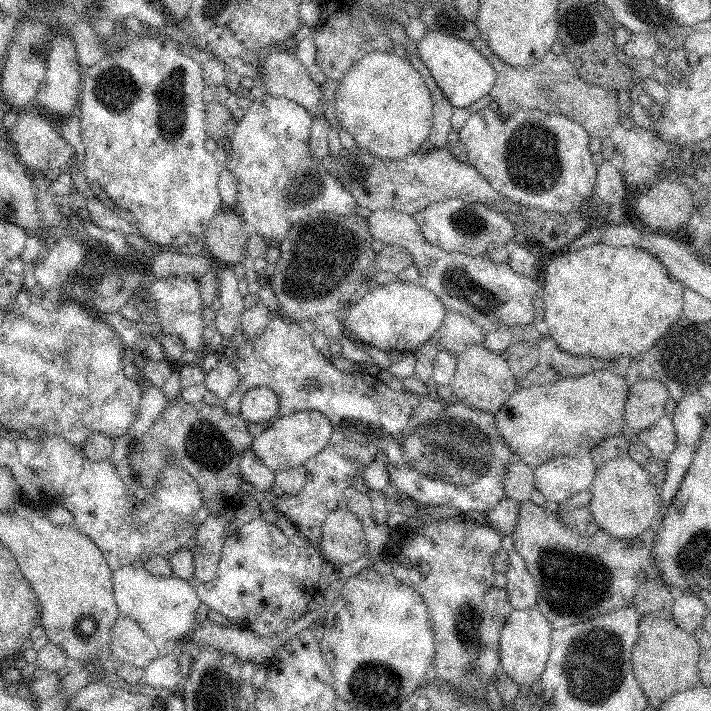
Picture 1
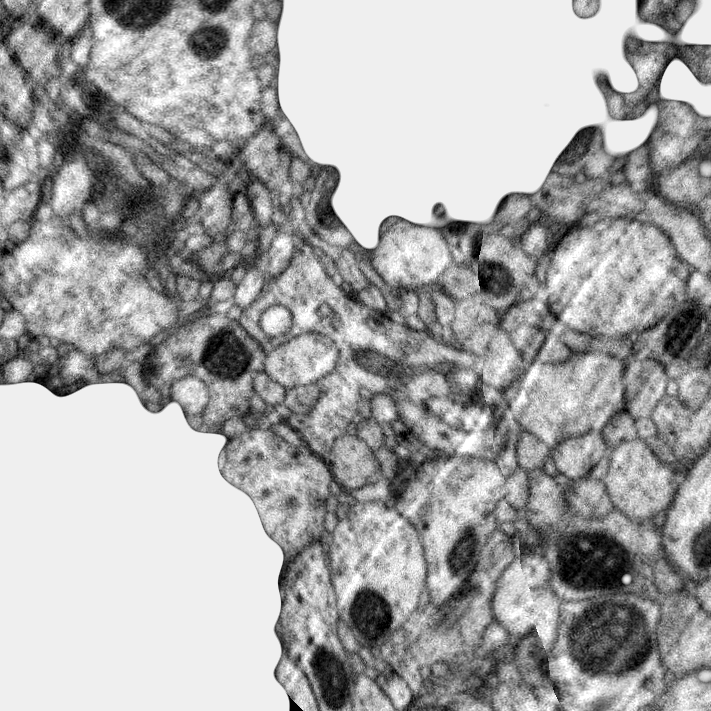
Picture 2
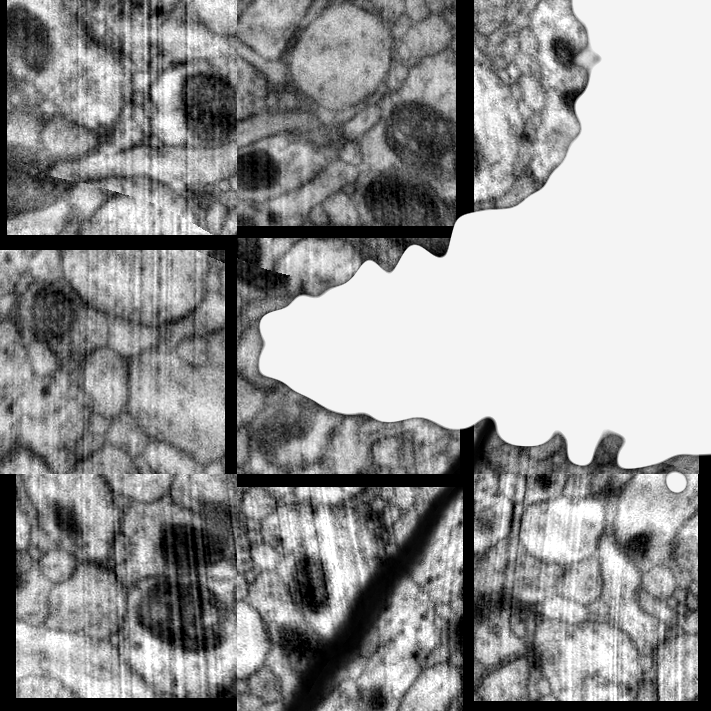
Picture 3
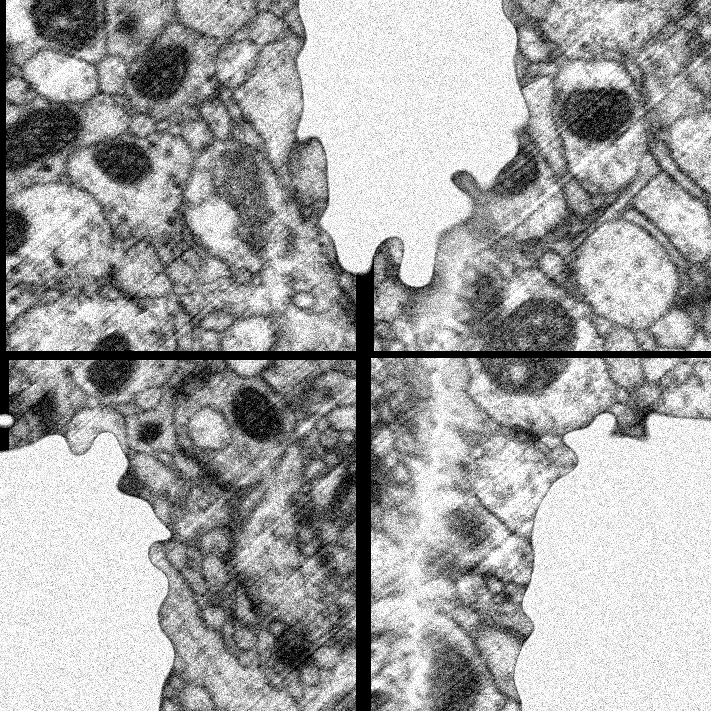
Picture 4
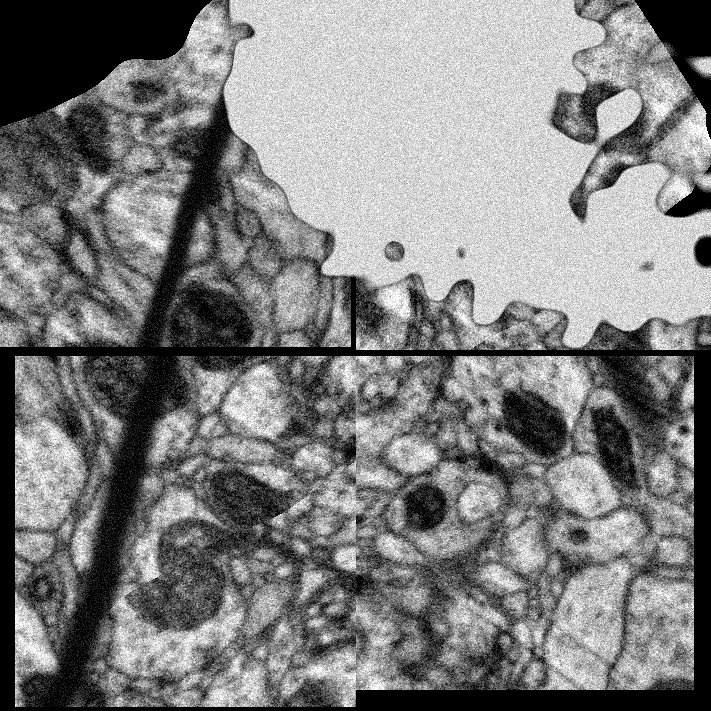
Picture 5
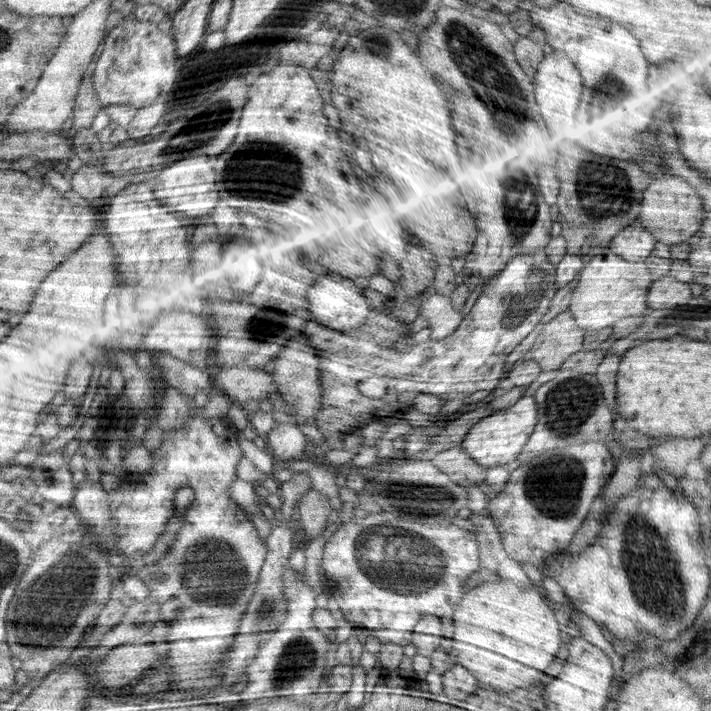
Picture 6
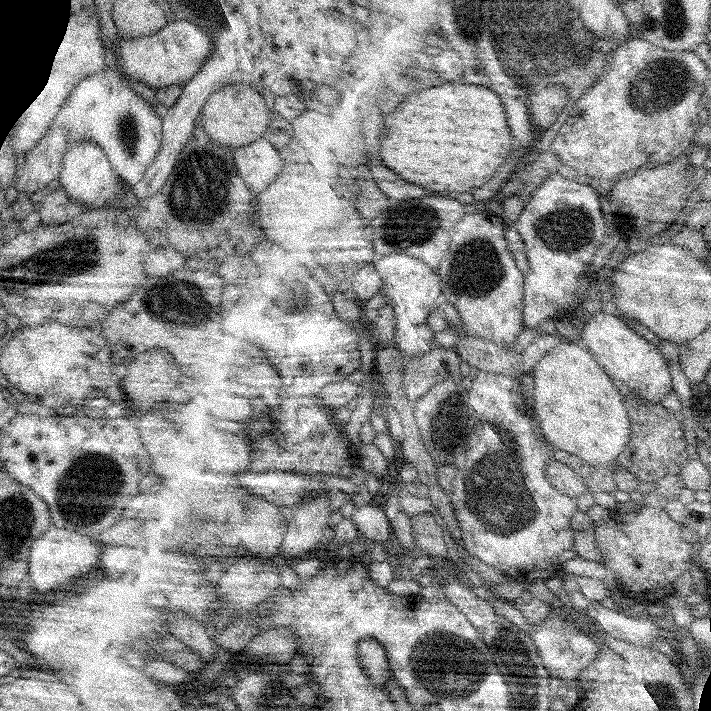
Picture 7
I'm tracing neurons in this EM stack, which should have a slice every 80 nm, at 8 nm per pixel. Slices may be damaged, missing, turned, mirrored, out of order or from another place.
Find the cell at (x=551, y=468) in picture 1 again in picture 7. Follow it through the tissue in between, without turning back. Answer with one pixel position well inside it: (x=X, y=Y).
(x=258, y=164)

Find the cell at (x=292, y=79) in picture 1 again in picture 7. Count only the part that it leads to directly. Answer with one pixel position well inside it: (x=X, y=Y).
(x=567, y=480)

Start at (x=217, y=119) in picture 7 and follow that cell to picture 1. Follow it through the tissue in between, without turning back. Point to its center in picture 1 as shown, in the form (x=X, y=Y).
(x=625, y=501)

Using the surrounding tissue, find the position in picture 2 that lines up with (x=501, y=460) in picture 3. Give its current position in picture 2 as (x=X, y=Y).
(x=230, y=412)

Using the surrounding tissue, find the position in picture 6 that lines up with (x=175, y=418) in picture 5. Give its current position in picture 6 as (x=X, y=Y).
(x=524, y=493)

